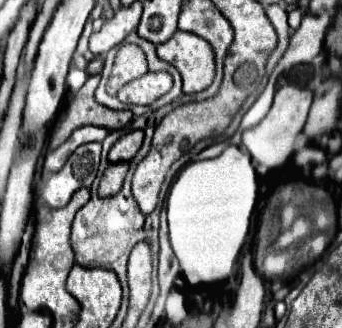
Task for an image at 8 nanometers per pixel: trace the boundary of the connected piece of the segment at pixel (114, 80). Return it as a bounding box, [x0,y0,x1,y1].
[107,44,147,96]

